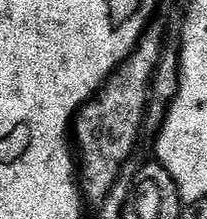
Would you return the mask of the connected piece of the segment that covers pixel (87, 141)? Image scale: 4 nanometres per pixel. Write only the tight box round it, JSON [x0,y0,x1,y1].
[72,24,164,203]

